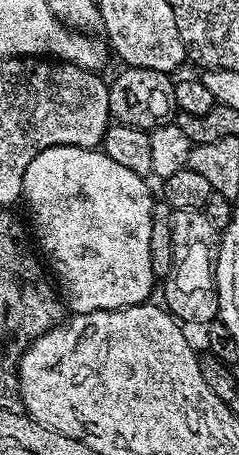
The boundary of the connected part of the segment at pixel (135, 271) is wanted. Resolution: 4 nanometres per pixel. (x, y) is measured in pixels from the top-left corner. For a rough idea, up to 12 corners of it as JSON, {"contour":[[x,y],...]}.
{"contour":[[104,149],[23,176],[73,314],[153,290],[154,195]]}

